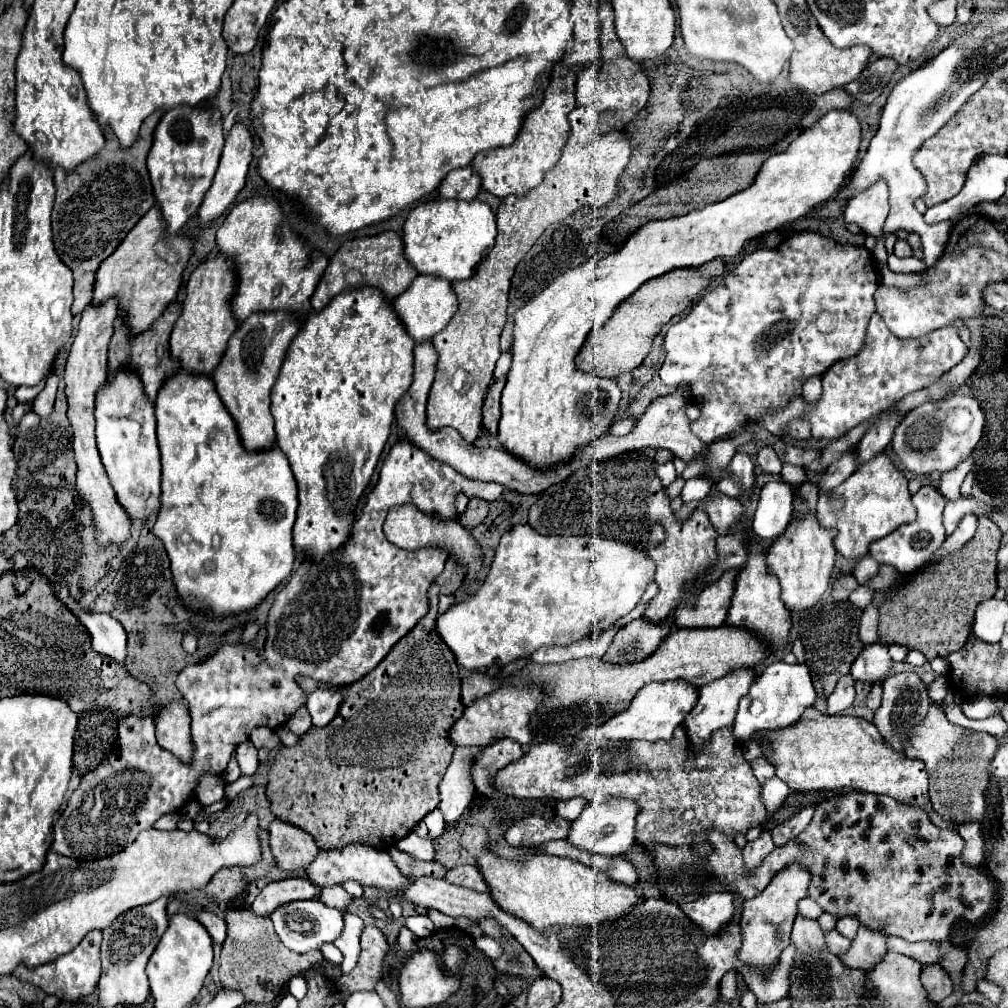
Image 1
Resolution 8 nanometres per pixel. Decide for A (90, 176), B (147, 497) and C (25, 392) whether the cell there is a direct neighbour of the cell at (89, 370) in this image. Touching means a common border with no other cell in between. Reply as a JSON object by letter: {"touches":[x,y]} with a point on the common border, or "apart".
{"A":{"touches":[83,309]},"B":{"touches":[100,456]},"C":"apart"}

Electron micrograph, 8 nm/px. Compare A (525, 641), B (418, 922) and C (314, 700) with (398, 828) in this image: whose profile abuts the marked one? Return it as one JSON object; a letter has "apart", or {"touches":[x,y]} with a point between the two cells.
{"A":{"touches":[444,641]},"B":"apart","C":{"touches":[335,715]}}

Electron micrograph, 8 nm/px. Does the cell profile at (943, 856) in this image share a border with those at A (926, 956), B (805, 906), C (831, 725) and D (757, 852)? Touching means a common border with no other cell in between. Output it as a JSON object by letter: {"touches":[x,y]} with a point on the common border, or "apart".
{"A":{"touches":[913,941]},"B":{"touches":[817,902]},"C":{"touches":[898,801]},"D":{"touches":[758,864]}}

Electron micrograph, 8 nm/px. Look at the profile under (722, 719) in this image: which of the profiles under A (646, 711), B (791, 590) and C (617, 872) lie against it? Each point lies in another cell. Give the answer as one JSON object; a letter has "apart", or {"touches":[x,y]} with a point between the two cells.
{"A":{"touches":[692,708]},"B":"apart","C":"apart"}

